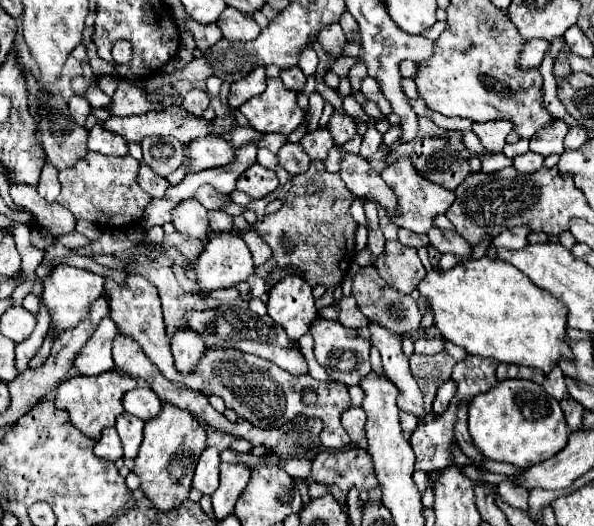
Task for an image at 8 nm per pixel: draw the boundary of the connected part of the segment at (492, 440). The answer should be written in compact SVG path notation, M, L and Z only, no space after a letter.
M509 379L497 383L495 389L471 399L469 433L485 459L511 463L523 469L559 453L567 445L569 427L565 423L559 401L547 395L541 385L533 381Z

